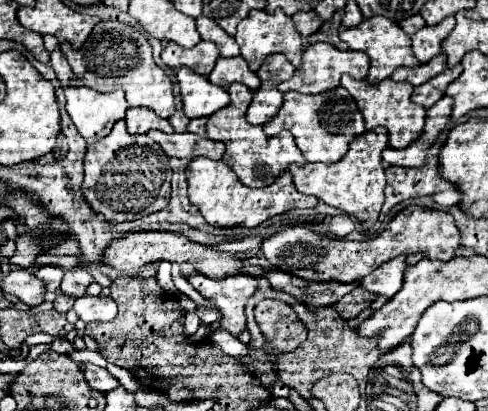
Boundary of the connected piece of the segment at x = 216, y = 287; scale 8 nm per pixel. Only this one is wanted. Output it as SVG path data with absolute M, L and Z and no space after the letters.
M200 272L190 276L190 284L206 298L214 300L214 304L224 314L224 330L232 336L238 336L246 330L246 316L244 306L250 296L254 296L258 278L250 274L236 274L224 280L212 280Z

